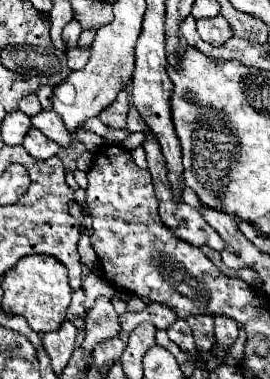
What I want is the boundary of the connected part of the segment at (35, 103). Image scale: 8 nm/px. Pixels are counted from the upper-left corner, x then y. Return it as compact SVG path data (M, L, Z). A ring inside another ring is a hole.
M28 94L28 96L24 96L24 98L20 100L20 110L22 110L22 112L26 112L28 116L38 114L38 112L42 110L38 96L36 96L36 94Z

